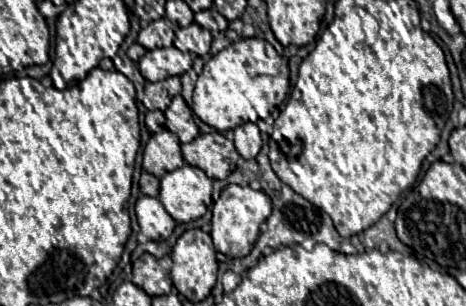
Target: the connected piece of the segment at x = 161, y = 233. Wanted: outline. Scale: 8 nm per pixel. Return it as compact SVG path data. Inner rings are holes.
M140 197L136 201L136 217L140 231L150 241L164 241L172 235L176 221L170 217L170 213L164 209L164 205L156 197Z

